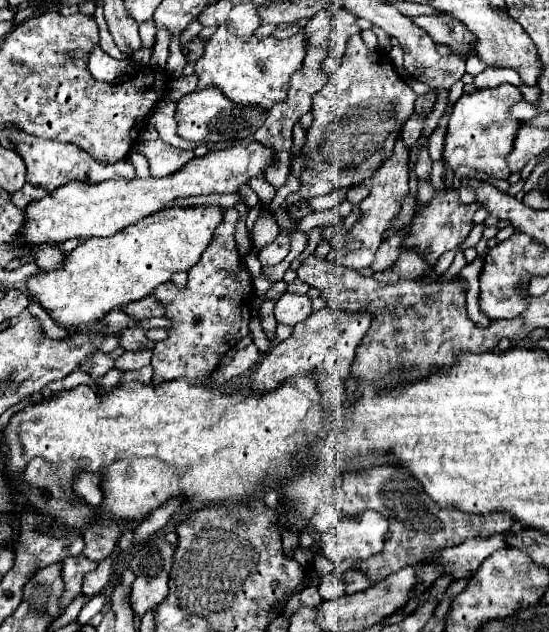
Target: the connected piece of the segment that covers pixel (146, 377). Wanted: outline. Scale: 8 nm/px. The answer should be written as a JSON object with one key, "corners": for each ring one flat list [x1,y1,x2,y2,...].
{"corners":[[147,365,143,369,137,369,137,371,125,371,121,381,119,383,127,383,127,381,141,381,141,383,149,383,153,377,153,367]]}

